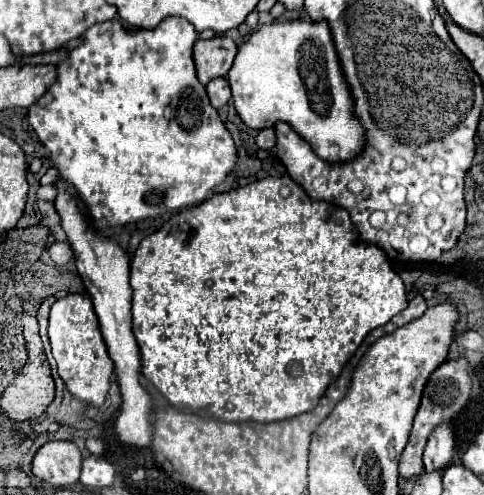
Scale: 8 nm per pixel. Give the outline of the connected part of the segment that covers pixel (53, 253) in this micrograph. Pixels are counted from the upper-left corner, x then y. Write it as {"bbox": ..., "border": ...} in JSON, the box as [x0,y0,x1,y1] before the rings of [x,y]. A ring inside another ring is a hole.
{"bbox":[48,242,74,266],"border":[[[64,242],[52,244],[52,246],[48,248],[48,252],[50,252],[50,258],[52,258],[52,262],[54,262],[56,266],[66,266],[66,264],[72,260],[72,256],[74,256],[72,248],[70,248],[68,244],[64,244]]]}

